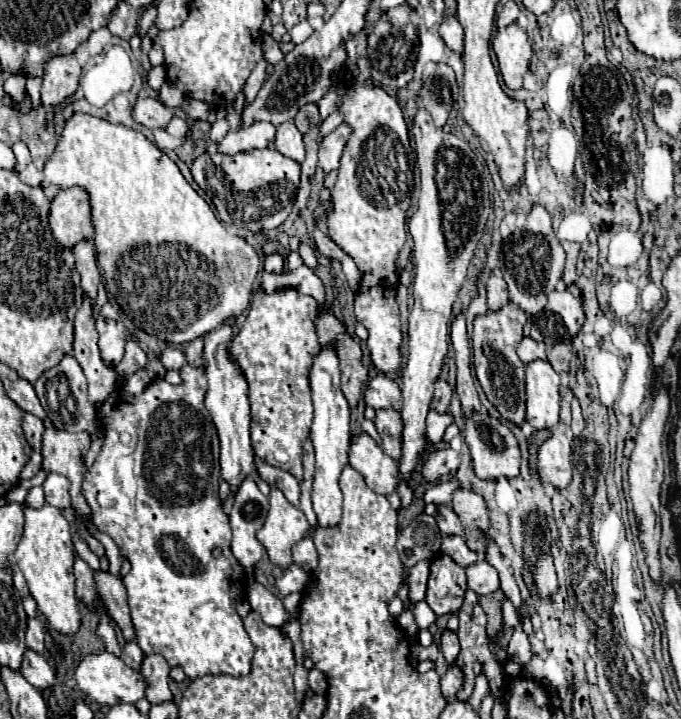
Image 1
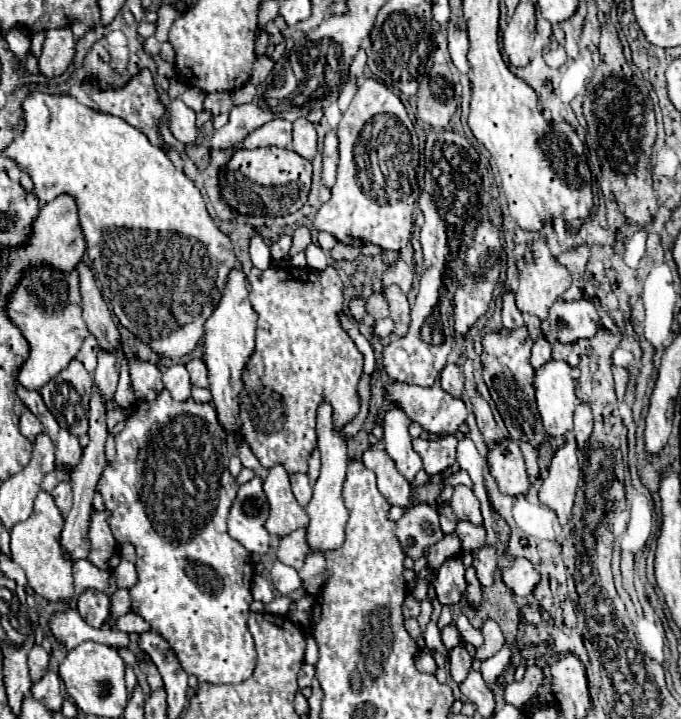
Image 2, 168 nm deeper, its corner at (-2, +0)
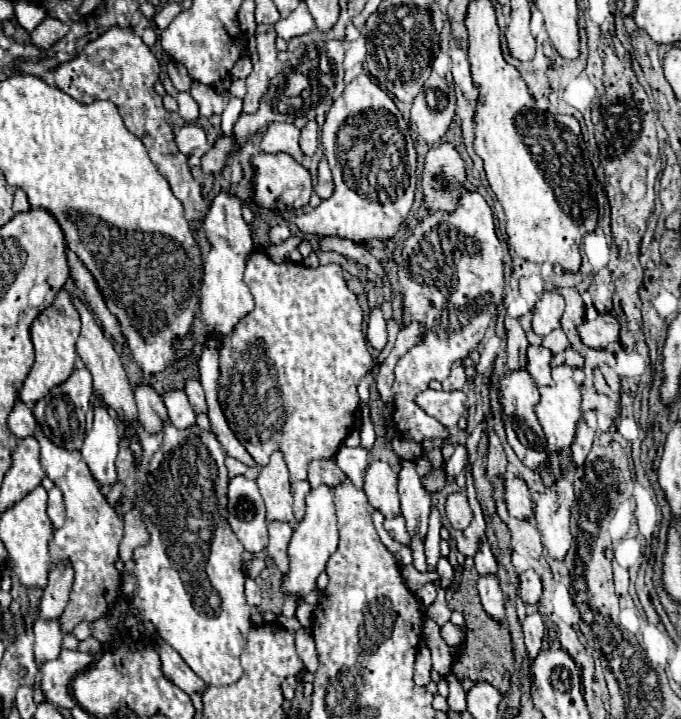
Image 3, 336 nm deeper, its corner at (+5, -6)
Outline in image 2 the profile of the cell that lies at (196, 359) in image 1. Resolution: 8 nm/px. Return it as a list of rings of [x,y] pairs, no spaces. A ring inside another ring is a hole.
[[[193,358],[187,362],[187,370],[189,370],[189,376],[191,376],[191,384],[193,386],[201,386],[201,388],[209,388],[209,382],[207,382],[207,368],[205,368],[205,362],[201,358]]]

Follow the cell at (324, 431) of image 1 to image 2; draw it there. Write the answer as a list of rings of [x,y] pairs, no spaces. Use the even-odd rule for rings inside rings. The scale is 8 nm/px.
[[[325,400],[317,408],[317,440],[319,440],[319,452],[321,452],[321,474],[313,486],[313,498],[305,506],[311,518],[307,526],[307,542],[313,550],[327,552],[327,550],[339,548],[345,536],[347,508],[343,504],[343,482],[345,482],[345,468],[349,464],[349,454],[347,454],[345,434],[333,424],[333,406]]]

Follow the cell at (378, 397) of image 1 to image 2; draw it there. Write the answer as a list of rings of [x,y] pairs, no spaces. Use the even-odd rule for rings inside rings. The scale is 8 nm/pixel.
[[[391,382],[385,386],[385,400],[399,406],[399,392],[405,394],[405,414],[409,416],[409,420],[419,422],[421,428],[429,434],[435,436],[447,436],[447,434],[455,434],[459,424],[465,422],[467,418],[467,408],[459,398],[453,398],[451,394],[447,394],[439,384],[431,386],[431,388],[419,388],[419,386],[409,386],[403,382]]]

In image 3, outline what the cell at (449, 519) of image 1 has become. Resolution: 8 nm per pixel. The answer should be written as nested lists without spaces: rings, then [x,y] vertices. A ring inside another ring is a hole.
[[[484,540],[484,546],[480,546],[480,554],[476,554],[474,558],[476,562],[476,570],[480,576],[490,576],[490,574],[496,574],[498,572],[498,564],[496,564],[496,558],[490,550],[490,544]]]

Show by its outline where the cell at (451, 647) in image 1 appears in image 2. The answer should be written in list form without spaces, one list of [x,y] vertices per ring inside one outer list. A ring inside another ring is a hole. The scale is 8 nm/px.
[[[455,646],[449,650],[449,672],[457,684],[461,684],[471,670],[471,656],[463,646]]]

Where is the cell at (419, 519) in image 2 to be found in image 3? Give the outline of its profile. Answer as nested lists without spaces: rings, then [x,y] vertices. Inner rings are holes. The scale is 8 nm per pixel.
[[[396,516],[392,520],[384,520],[384,528],[388,530],[388,534],[400,542],[400,544],[406,544],[408,546],[408,530],[404,526],[404,518],[402,516]]]

